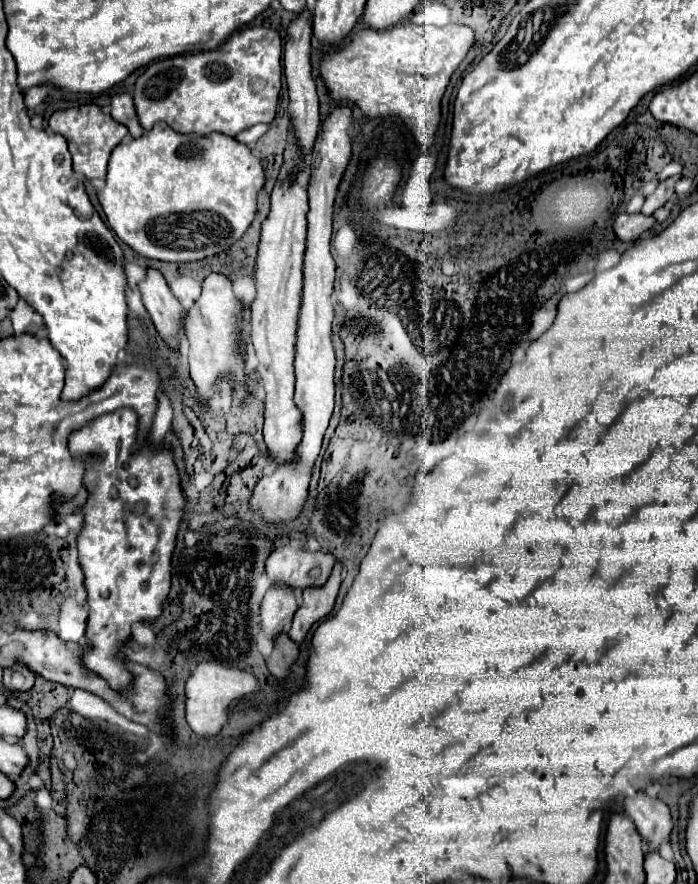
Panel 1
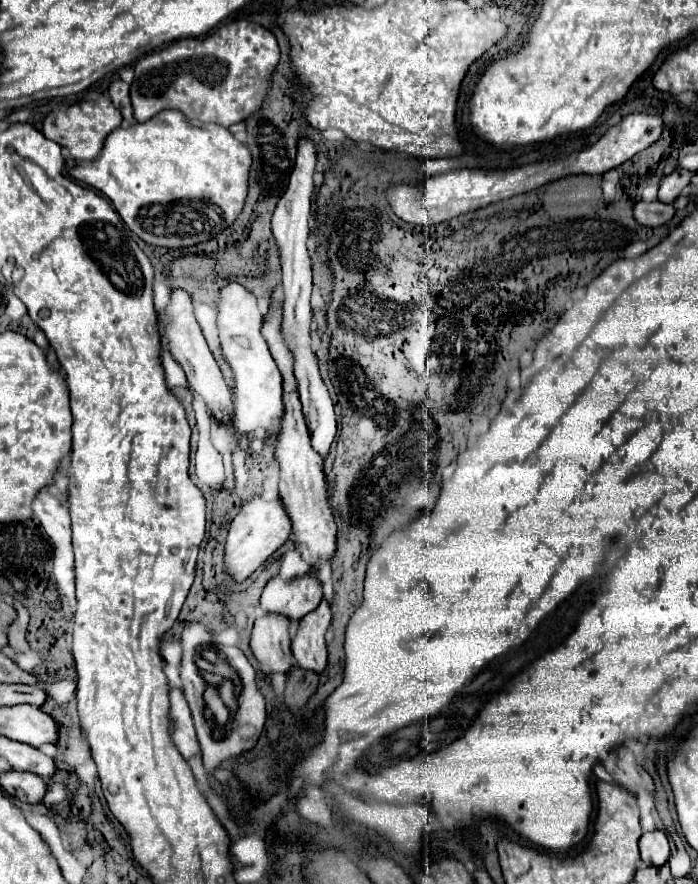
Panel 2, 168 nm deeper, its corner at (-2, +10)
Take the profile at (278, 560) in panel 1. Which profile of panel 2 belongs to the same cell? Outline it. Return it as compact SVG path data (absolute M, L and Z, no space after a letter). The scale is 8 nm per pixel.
M309 571L295 579L283 579L279 573L271 577L261 595L263 611L275 611L287 615L291 621L299 621L313 611L323 599L323 581L317 571Z

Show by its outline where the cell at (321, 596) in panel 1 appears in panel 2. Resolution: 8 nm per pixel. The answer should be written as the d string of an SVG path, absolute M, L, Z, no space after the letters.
M327 597L319 603L317 609L307 613L297 621L295 635L291 639L291 651L299 667L321 673L327 665L327 649L325 649L325 633L331 623L331 603Z

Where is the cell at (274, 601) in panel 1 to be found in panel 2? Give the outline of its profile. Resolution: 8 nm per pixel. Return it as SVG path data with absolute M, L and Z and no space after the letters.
M265 613L257 617L251 635L251 649L265 675L287 673L293 665L291 621L279 613Z

